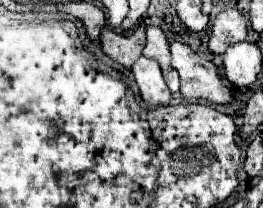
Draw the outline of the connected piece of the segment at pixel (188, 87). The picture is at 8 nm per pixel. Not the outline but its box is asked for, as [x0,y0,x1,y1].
[171,42,231,104]

